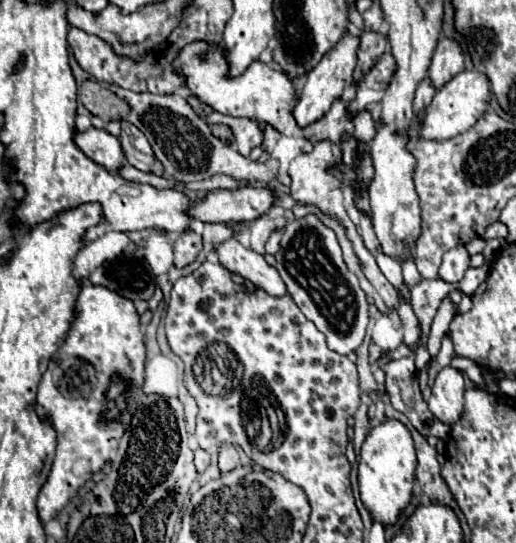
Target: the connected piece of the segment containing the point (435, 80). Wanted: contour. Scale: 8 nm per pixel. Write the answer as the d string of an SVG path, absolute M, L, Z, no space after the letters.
M441 38L437 42L431 66L429 66L429 80L431 84L441 90L455 74L463 70L463 54L457 42L449 38Z

